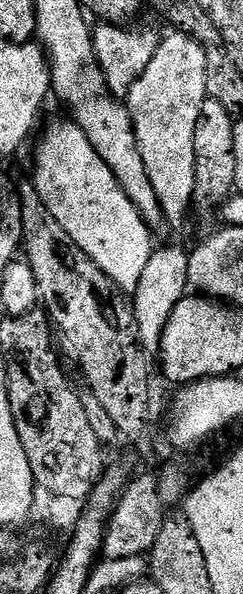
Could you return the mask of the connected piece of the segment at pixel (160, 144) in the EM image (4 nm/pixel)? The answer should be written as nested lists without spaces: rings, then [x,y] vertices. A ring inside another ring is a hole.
[[[179,30],[169,31],[169,36],[165,35],[161,39],[158,50],[154,54],[154,58],[150,62],[150,66],[146,66],[146,70],[140,78],[133,84],[133,88],[129,90],[128,97],[126,99],[126,105],[129,110],[129,114],[132,116],[133,128],[135,129],[137,136],[138,150],[141,151],[142,161],[146,164],[146,172],[149,174],[150,183],[154,186],[154,193],[157,194],[158,202],[161,204],[161,210],[164,211],[164,219],[169,225],[180,224],[188,216],[188,211],[194,208],[192,201],[192,195],[194,194],[194,180],[195,180],[195,166],[194,166],[194,128],[198,123],[198,114],[202,108],[204,100],[208,99],[206,90],[206,54],[202,50],[202,46],[194,39],[193,36],[189,36],[186,32]]]

